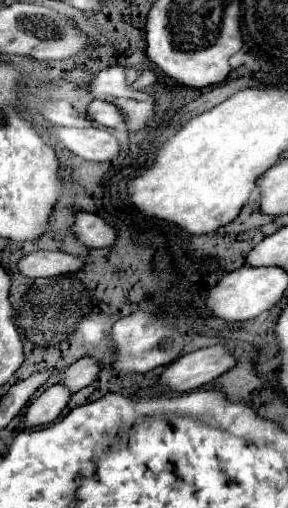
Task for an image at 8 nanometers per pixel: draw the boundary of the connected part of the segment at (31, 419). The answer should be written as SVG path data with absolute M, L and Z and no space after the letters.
M52 385L28 405L20 425L24 429L30 429L30 427L40 427L54 421L60 415L60 411L66 407L68 399L70 399L70 393L62 385Z

